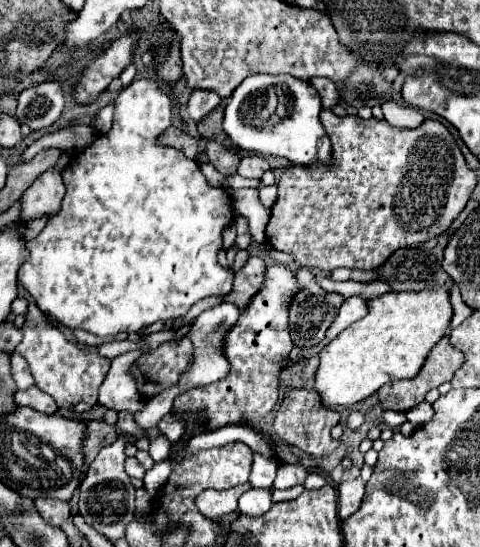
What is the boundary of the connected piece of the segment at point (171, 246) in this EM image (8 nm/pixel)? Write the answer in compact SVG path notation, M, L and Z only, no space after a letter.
M135 79L129 87L125 87L119 97L115 99L115 115L113 125L107 133L97 133L95 141L85 147L67 169L63 169L63 183L67 187L61 213L57 217L51 217L45 225L45 229L31 241L27 241L29 257L23 261L19 269L19 283L31 293L37 307L43 313L53 315L59 323L63 323L69 329L83 329L97 337L113 337L117 333L137 333L139 329L155 323L155 321L167 321L167 319L179 319L183 317L191 305L197 301L211 297L211 295L227 295L233 287L233 273L229 269L223 269L217 261L217 253L223 247L221 233L225 227L233 223L233 203L231 195L225 187L211 187L201 173L199 165L193 159L187 159L181 151L167 147L159 143L159 137L163 131L171 125L171 99L163 93L157 81L151 79Z

